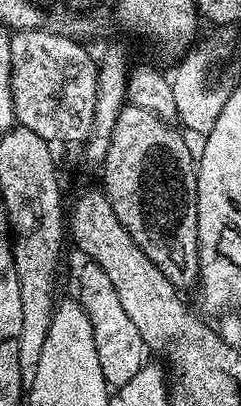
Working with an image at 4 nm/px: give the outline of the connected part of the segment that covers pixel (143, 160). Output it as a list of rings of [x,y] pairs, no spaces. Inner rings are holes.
[[[124,105],[117,116],[115,127],[109,140],[107,155],[103,157],[103,183],[101,189],[106,194],[117,220],[125,226],[133,244],[161,268],[165,276],[176,288],[194,287],[199,280],[199,241],[197,240],[197,158],[187,147],[187,142],[175,131],[170,122],[159,119],[151,111],[134,105]]]

